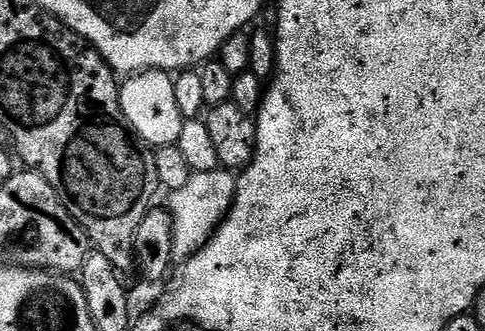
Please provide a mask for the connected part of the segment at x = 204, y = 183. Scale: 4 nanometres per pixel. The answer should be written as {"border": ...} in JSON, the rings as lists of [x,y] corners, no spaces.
{"border":[[[222,168],[213,172],[193,172],[183,187],[168,195],[167,211],[172,216],[173,255],[176,259],[186,260],[207,245],[235,202],[236,184],[236,175]]]}

